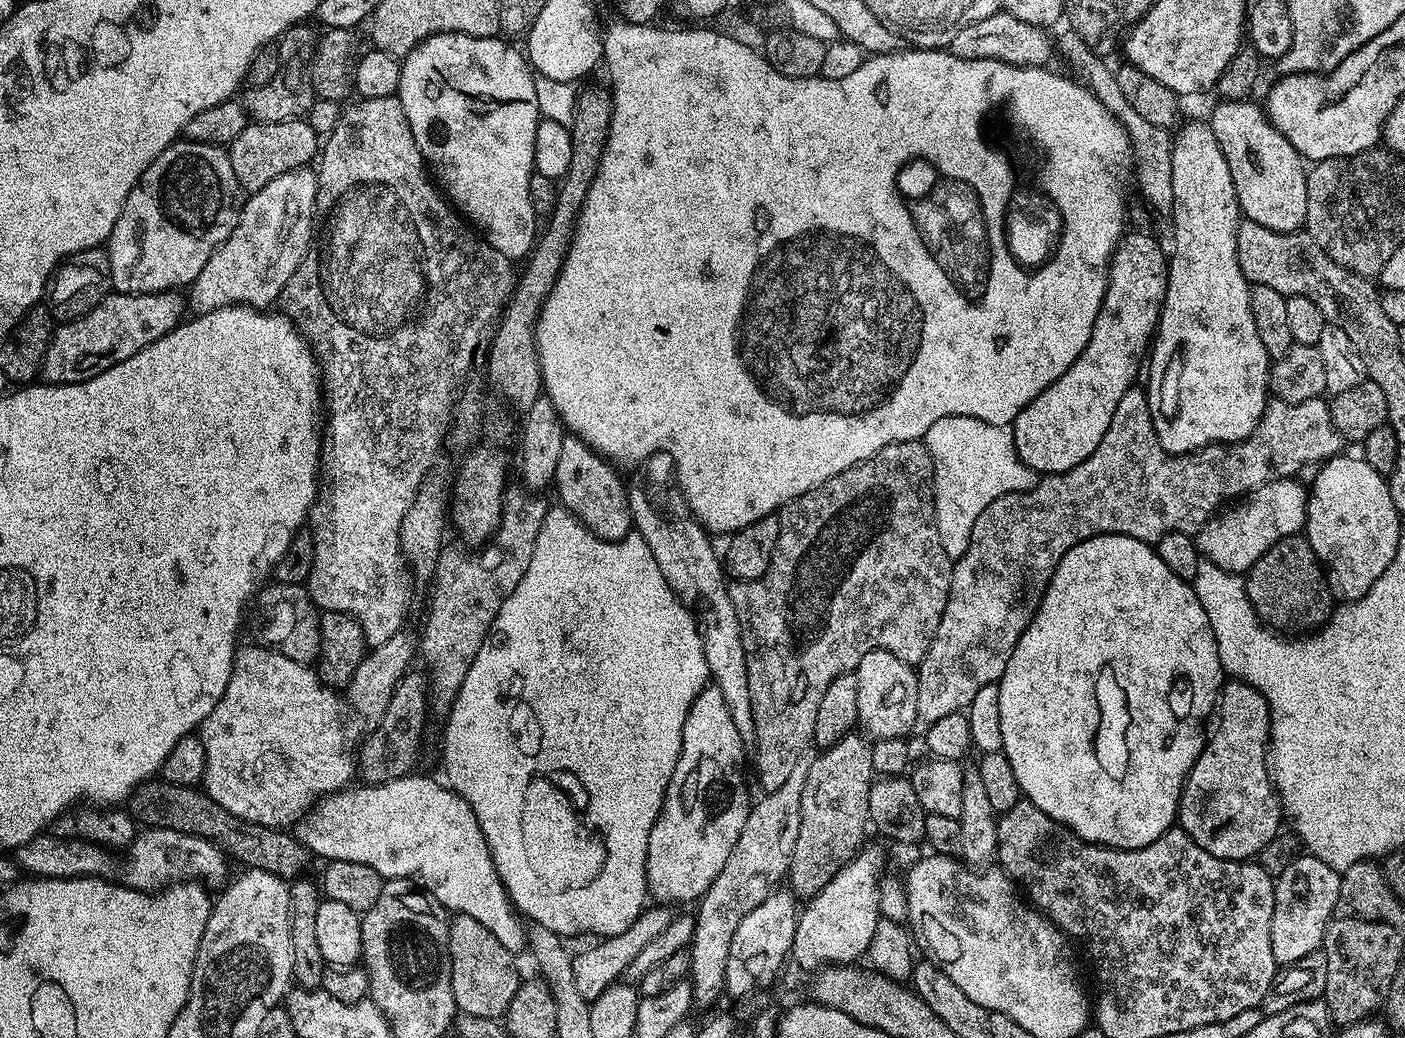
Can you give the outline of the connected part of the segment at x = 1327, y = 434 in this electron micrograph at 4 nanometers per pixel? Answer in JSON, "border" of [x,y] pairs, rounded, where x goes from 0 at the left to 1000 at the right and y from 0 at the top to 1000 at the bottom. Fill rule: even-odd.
{"border":[[[811,372],[803,374],[801,380],[799,380],[799,387],[796,387],[796,395],[793,395],[793,399],[790,403],[790,410],[787,410],[787,418],[784,418],[784,426],[781,426],[781,434],[779,434],[779,437],[776,437],[776,441],[773,441],[773,445],[767,445],[767,449],[758,455],[749,455],[744,458],[742,461],[738,461],[736,469],[731,470],[729,474],[720,474],[713,480],[707,480],[707,484],[705,484],[705,487],[702,487],[702,491],[699,491],[699,495],[696,495],[696,503],[693,503],[693,511],[690,511],[690,526],[688,526],[688,534],[685,534],[683,539],[678,542],[676,572],[673,580],[673,588],[670,588],[670,599],[668,599],[668,607],[662,618],[662,626],[659,626],[659,630],[656,634],[652,644],[652,652],[653,653],[653,698],[660,699],[668,696],[668,692],[670,692],[673,688],[686,686],[689,677],[693,672],[693,669],[696,669],[696,665],[699,665],[699,661],[712,658],[713,649],[716,645],[716,638],[719,638],[719,630],[722,626],[722,622],[725,622],[725,615],[727,615],[730,603],[733,603],[733,599],[747,565],[747,557],[750,553],[753,541],[756,541],[756,538],[764,526],[767,526],[767,522],[775,520],[777,516],[784,516],[792,513],[822,525],[823,521],[826,520],[831,513],[845,513],[846,514],[853,513],[854,508],[866,496],[867,490],[872,484],[877,484],[886,476],[890,476],[898,467],[907,462],[916,462],[922,460],[925,457],[922,455],[927,454],[927,451],[931,451],[933,447],[935,449],[939,448],[952,438],[956,433],[954,431],[957,431],[958,425],[952,418],[952,414],[947,403],[945,391],[946,386],[942,383],[930,385],[923,389],[916,389],[905,383],[903,384],[902,390],[900,393],[895,410],[886,424],[883,424],[880,428],[863,428],[860,432],[854,432],[851,435],[836,439],[828,434],[828,431],[824,426],[823,415],[820,413],[816,377]]]}

